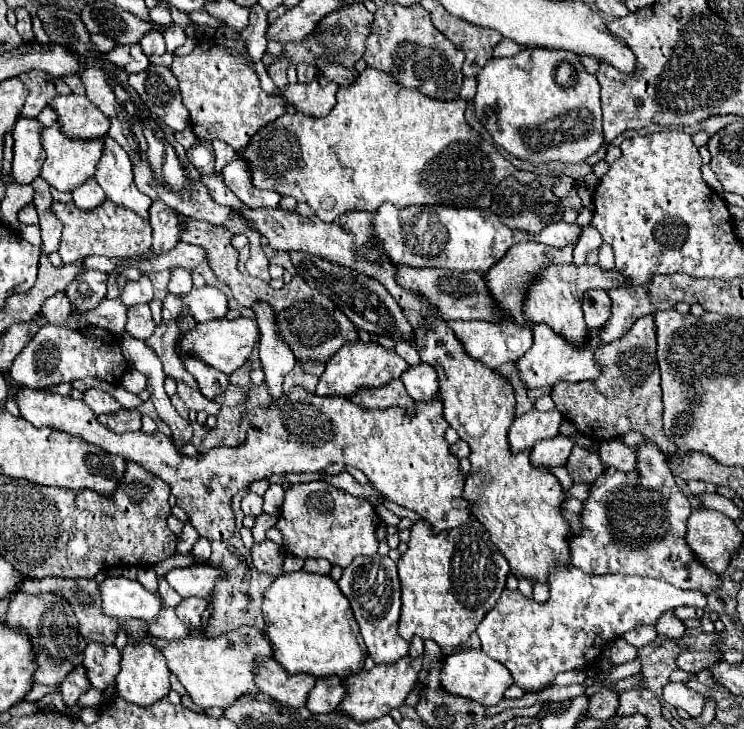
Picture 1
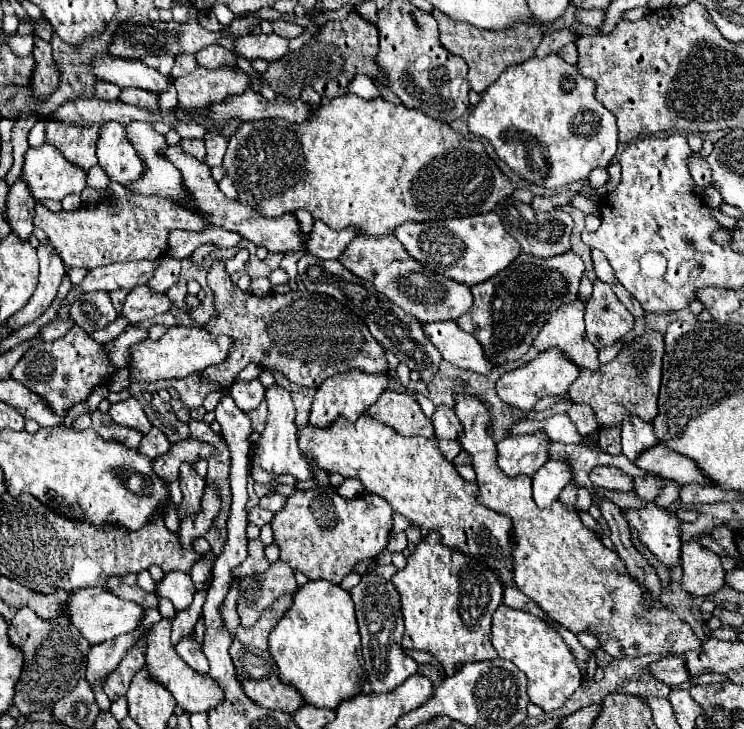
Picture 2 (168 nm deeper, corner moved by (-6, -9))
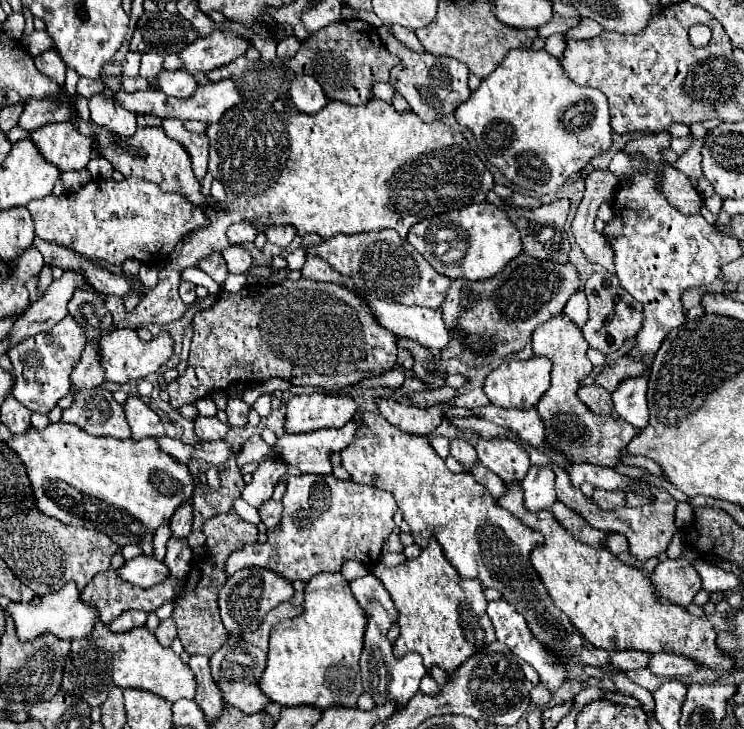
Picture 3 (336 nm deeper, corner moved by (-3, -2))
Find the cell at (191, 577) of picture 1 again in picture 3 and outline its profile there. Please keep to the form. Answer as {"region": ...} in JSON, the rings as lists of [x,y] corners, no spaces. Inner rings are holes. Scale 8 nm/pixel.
{"region":[[[139,555],[139,557],[125,561],[125,565],[117,569],[117,575],[121,579],[125,579],[127,583],[147,589],[147,587],[153,587],[153,585],[165,581],[165,577],[169,575],[169,569],[165,567],[165,563],[157,561],[155,557]]]}

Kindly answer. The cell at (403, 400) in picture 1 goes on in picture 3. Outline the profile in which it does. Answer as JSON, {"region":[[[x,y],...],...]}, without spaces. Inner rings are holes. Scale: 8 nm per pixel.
{"region":[[[379,399],[377,401],[383,417],[399,427],[405,433],[415,433],[415,435],[427,435],[435,431],[435,427],[441,423],[443,417],[443,407],[435,405],[429,409],[419,409],[413,405],[401,405],[393,399]]]}

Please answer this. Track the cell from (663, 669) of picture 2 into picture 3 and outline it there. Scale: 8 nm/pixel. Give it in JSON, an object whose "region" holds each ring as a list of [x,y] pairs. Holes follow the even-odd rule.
{"region":[[[613,651],[609,663],[621,671],[635,671],[641,667],[647,667],[651,655],[641,651]]]}

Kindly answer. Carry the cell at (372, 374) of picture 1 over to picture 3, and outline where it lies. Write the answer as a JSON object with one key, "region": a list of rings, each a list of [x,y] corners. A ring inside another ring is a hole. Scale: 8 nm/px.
{"region":[[[293,395],[287,401],[285,433],[309,433],[325,427],[343,427],[357,415],[351,395]]]}

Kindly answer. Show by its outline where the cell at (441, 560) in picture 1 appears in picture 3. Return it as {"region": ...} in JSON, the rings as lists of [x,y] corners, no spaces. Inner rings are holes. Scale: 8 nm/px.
{"region":[[[435,539],[429,541],[429,547],[423,549],[417,559],[409,559],[399,567],[383,567],[377,563],[373,575],[381,579],[399,613],[397,621],[401,631],[393,643],[393,653],[397,657],[419,653],[427,671],[439,667],[453,673],[465,659],[495,641],[493,623],[485,611],[487,601],[483,585],[477,579],[461,579]]]}

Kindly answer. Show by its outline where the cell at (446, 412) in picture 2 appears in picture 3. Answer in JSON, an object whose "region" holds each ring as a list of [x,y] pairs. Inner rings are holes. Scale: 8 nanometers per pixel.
{"region":[[[453,439],[451,441],[451,455],[465,467],[467,473],[471,473],[471,467],[479,461],[477,459],[477,453],[475,453],[475,447],[469,445],[463,439]]]}

